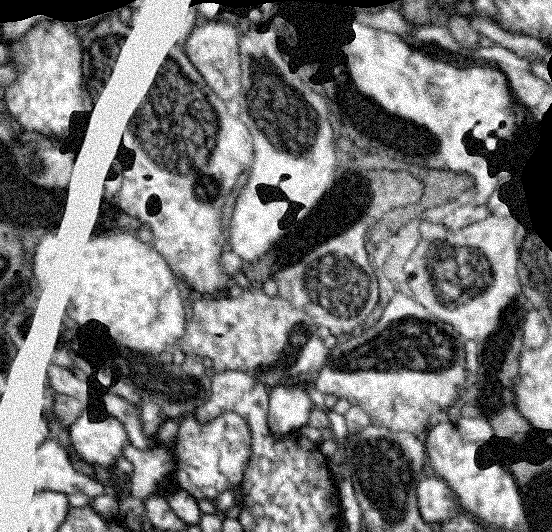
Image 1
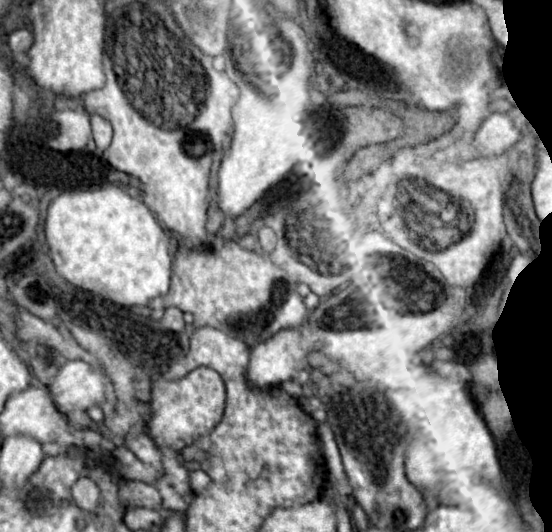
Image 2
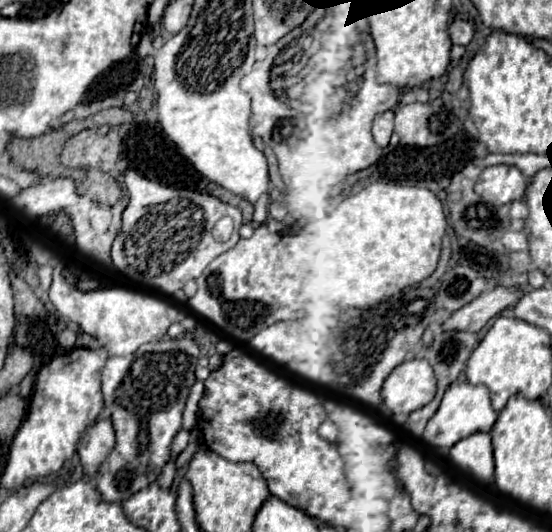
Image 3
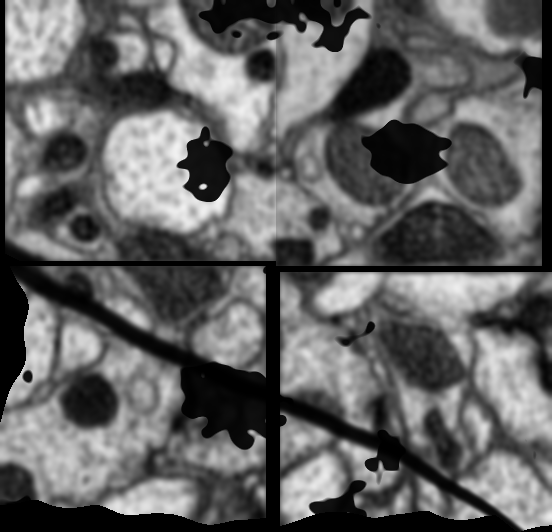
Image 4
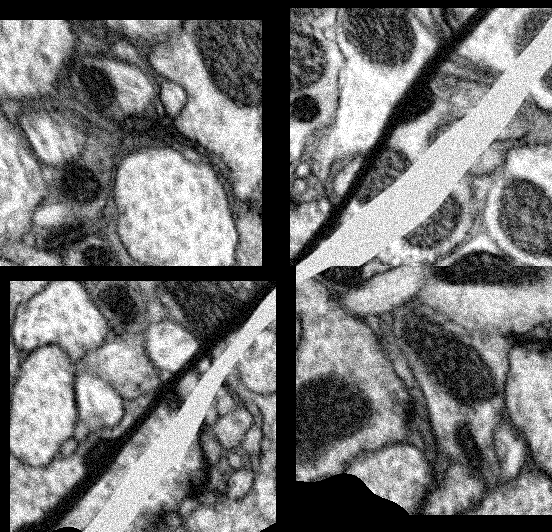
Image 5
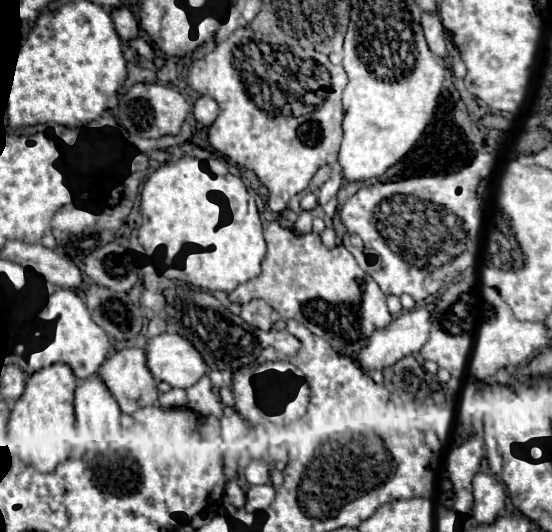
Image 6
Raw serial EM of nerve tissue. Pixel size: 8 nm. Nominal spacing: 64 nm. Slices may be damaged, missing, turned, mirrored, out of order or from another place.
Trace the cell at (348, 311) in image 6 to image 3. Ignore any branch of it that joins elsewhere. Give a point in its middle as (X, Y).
(264, 277)

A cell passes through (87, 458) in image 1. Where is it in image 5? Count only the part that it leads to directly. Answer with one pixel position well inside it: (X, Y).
(172, 349)

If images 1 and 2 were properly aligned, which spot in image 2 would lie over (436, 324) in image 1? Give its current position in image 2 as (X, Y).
(415, 267)

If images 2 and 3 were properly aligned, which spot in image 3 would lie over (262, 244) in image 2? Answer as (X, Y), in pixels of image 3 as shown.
(228, 235)

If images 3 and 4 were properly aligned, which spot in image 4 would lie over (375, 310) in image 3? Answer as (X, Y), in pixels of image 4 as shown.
(170, 240)

